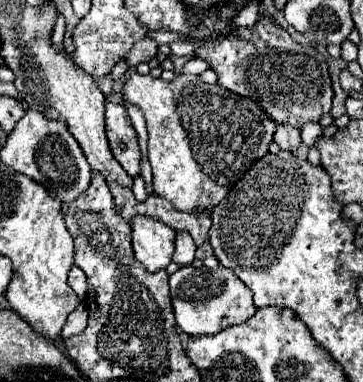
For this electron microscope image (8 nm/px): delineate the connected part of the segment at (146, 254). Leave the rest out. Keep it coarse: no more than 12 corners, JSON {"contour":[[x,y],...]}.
{"contour":[[136,218],[132,248],[148,272],[172,262],[176,232]]}

